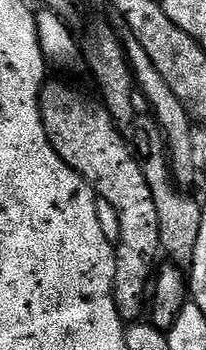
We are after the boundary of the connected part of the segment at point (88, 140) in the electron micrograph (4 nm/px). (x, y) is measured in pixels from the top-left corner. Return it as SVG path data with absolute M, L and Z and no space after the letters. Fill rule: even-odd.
M45 82L40 89L42 125L58 157L78 172L99 198L110 201L118 213L120 240L114 244L116 268L112 296L120 318L136 321L143 316L140 315L143 311L145 314L146 296L157 266L156 255L158 259L161 254L158 208L154 205L154 193L150 193L150 185L146 185L146 177L142 177L140 163L128 148L128 142L118 133L103 102L93 99L87 99L82 92L64 83Z

